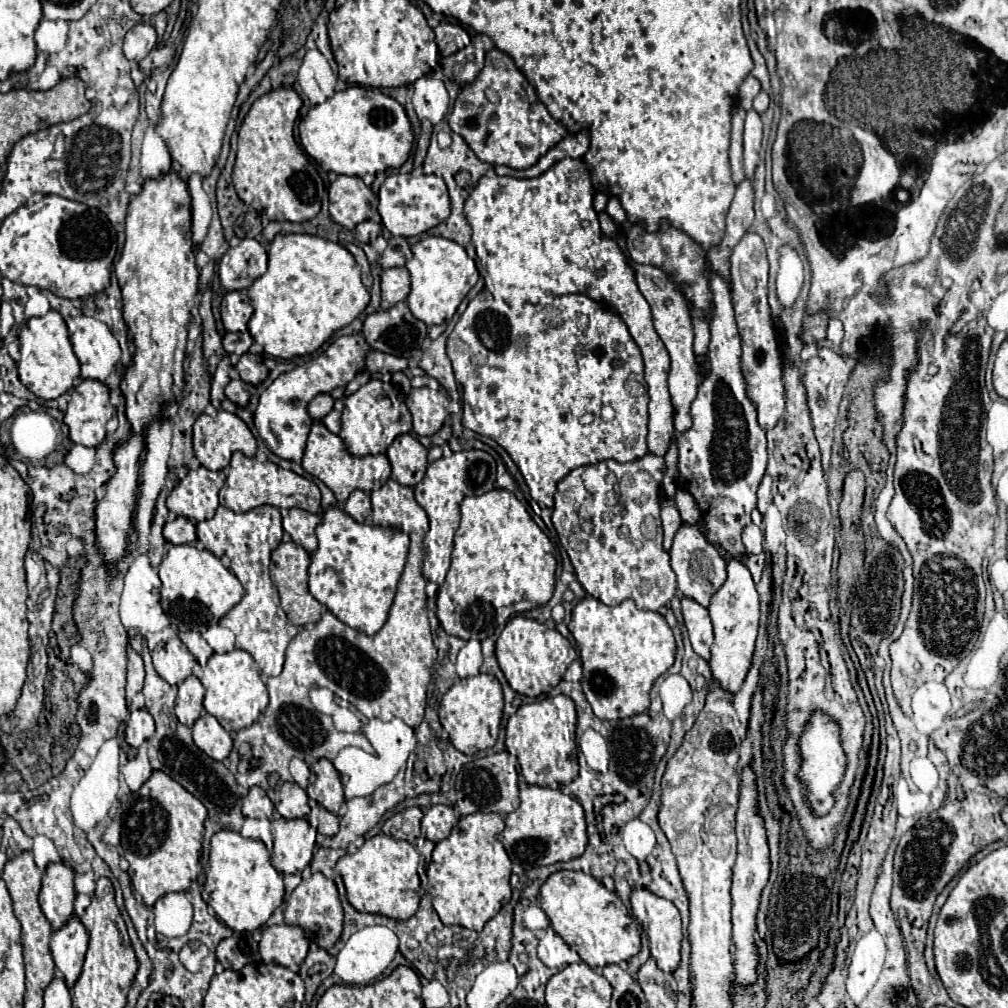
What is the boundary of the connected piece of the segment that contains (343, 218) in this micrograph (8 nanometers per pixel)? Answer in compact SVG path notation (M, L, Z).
M338 176L330 184L328 194L330 218L348 230L354 230L358 222L366 220L370 210L376 206L376 196L362 178L356 176Z

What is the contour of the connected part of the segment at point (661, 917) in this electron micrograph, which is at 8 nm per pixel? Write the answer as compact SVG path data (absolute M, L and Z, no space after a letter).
M644 886L634 888L630 902L632 902L634 918L640 922L642 930L648 934L650 952L656 958L658 968L662 968L666 972L674 972L678 962L680 962L680 940L682 940L682 924L680 924L678 908L670 900L666 900L662 896L656 896L654 892L650 892Z

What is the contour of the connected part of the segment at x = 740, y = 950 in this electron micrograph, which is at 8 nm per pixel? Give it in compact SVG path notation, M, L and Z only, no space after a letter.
M750 762L742 768L742 786L740 786L740 806L736 812L736 836L738 836L738 856L732 868L732 940L734 940L734 970L736 970L736 984L740 988L748 988L758 980L758 966L760 966L760 950L756 946L756 914L760 906L760 896L764 886L768 884L770 876L770 850L766 840L766 826L764 818L760 816L758 804L758 784L756 774Z

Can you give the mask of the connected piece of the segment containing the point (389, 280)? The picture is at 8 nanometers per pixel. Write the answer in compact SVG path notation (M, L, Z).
M404 266L382 270L380 278L382 278L382 310L388 310L394 304L406 300L410 292L410 274Z

